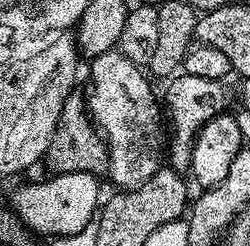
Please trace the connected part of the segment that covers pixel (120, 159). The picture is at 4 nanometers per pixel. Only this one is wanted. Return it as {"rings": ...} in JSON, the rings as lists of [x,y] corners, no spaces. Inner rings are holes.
{"rings":[[[120,50],[94,56],[90,64],[93,65],[89,68],[89,80],[93,85],[89,88],[89,110],[92,123],[99,129],[111,153],[111,169],[107,176],[117,183],[118,189],[138,188],[155,175],[163,160],[153,88],[145,81],[146,73]]]}

